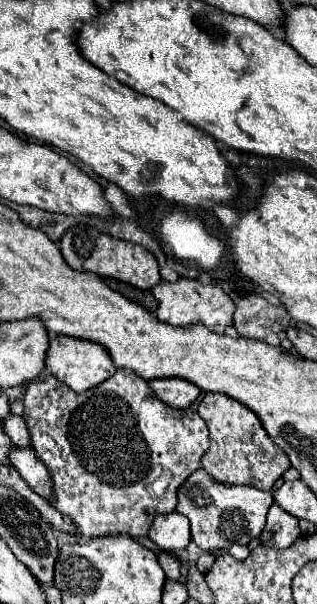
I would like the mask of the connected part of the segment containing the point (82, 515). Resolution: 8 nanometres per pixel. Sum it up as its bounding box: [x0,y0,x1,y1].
[24,369,210,539]

